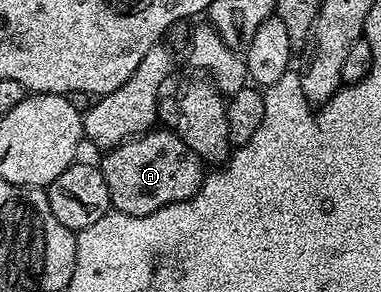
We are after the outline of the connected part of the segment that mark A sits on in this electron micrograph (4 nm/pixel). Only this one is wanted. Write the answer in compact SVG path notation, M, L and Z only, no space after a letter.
M149 130L103 153L100 173L106 178L112 208L131 216L149 216L174 202L189 200L202 186L206 165L175 131Z

